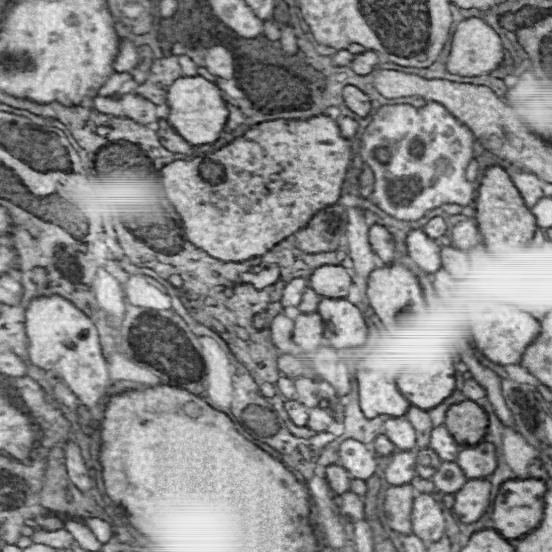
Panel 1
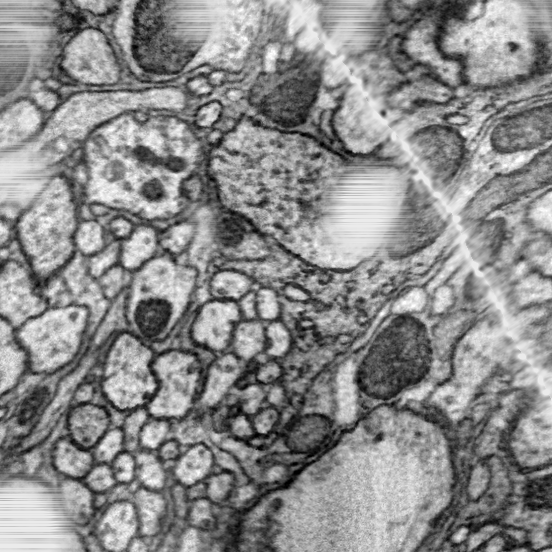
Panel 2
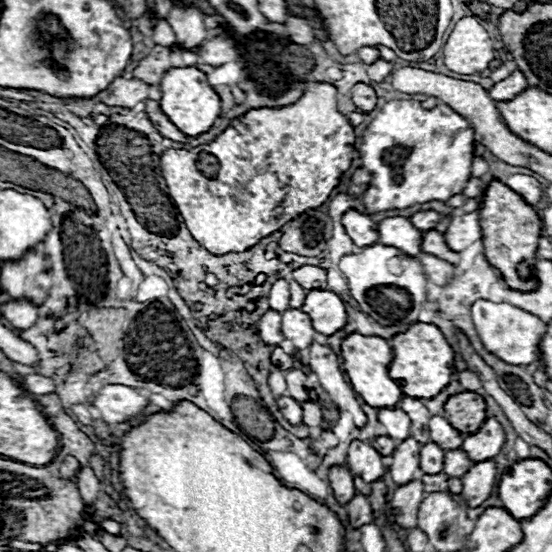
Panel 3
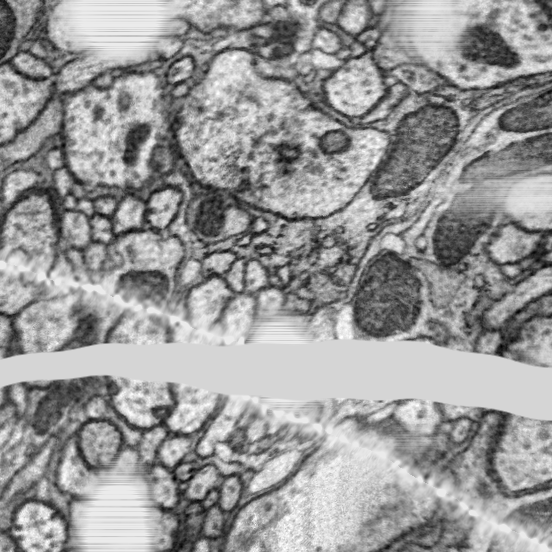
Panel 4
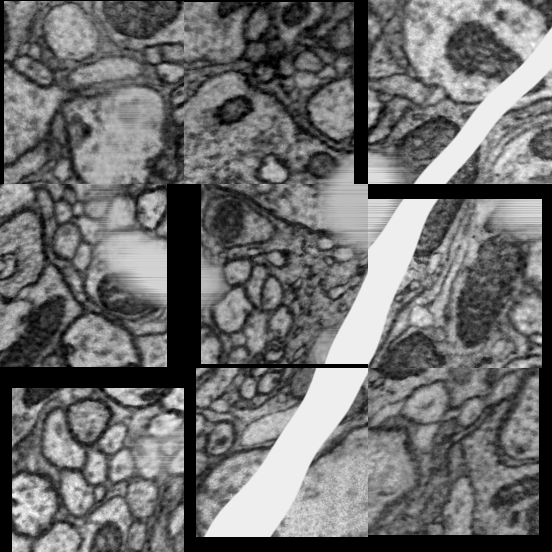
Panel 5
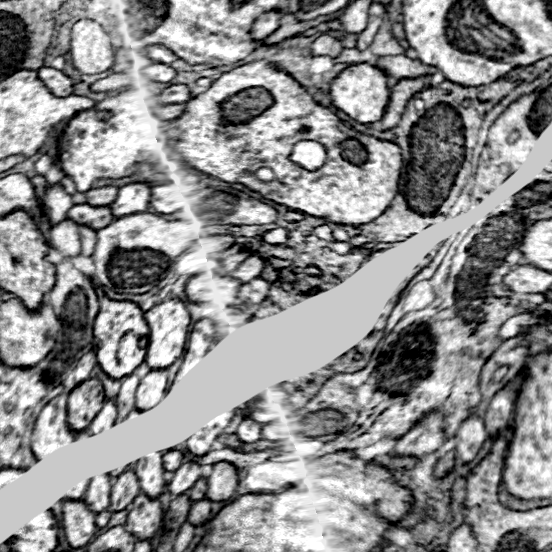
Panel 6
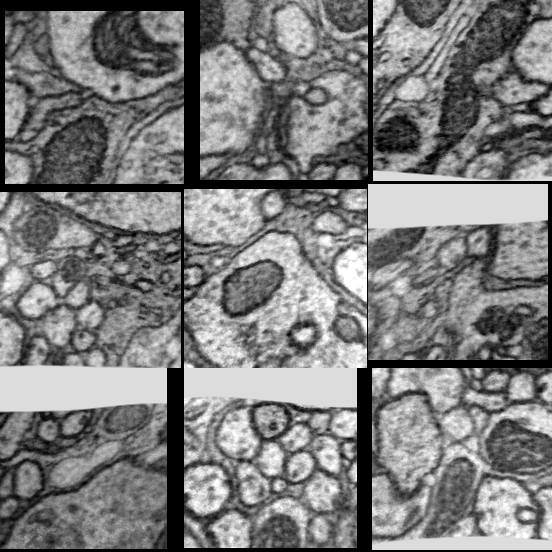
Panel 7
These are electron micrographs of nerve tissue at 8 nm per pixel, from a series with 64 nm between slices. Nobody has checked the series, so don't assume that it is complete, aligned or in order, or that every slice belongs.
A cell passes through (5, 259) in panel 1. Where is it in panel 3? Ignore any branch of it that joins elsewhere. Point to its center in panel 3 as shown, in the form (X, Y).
(21, 280)

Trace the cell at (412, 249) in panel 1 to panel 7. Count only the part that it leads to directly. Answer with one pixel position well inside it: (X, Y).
(521, 391)

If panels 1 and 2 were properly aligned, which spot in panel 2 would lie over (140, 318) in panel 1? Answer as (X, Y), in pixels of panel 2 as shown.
(413, 329)

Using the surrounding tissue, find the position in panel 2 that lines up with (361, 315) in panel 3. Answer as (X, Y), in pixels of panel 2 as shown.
(181, 326)

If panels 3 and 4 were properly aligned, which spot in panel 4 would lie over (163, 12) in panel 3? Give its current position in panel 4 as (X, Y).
(377, 1)

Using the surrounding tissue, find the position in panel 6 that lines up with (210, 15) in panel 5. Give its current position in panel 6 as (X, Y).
(216, 15)

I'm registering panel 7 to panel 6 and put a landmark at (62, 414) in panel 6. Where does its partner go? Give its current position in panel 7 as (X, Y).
(244, 426)

